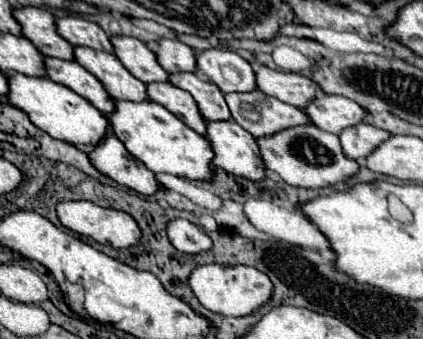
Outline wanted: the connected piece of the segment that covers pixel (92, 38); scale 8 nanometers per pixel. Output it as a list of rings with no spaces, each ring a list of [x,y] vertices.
[[[57,17],[55,25],[57,25],[57,33],[71,45],[83,45],[83,47],[91,47],[91,49],[99,49],[107,53],[113,51],[113,45],[109,37],[105,35],[105,31],[87,19]]]

